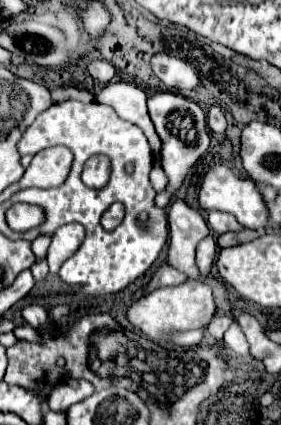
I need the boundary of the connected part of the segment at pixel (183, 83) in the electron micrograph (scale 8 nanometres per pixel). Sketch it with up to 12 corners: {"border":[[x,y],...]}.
{"border":[[157,53],[151,67],[169,89],[193,89],[195,69],[175,55]]}

